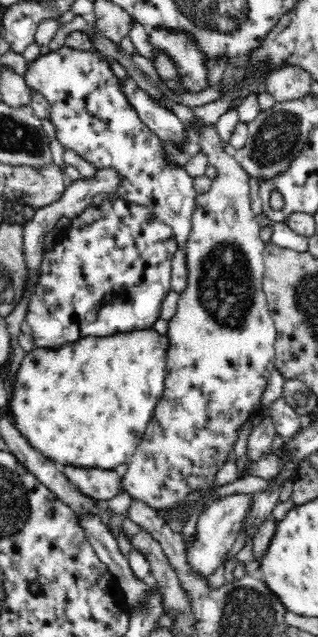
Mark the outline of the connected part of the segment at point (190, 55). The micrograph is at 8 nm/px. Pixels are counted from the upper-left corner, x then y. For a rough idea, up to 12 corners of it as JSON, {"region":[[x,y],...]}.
{"region":[[161,25],[148,43],[176,65],[186,91],[210,88],[210,58],[193,34]]}

